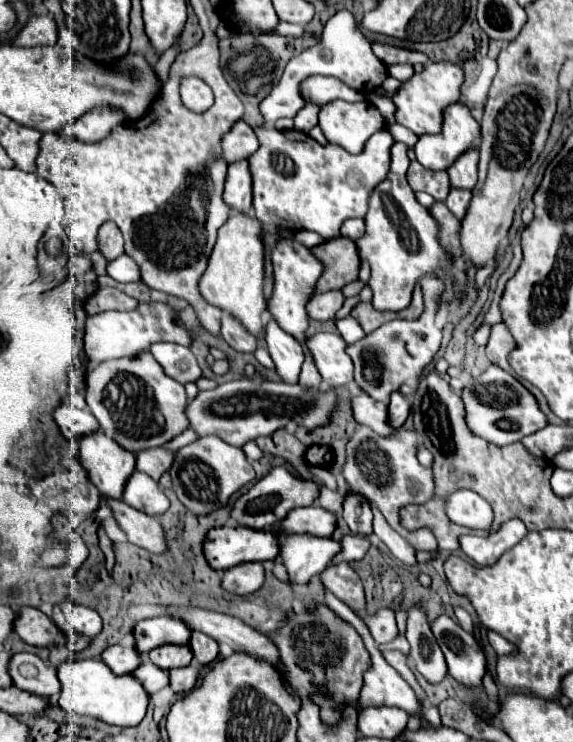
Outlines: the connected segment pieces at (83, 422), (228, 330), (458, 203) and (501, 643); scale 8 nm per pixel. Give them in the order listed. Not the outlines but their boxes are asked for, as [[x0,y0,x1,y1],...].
[[54,401,98,441],[222,313,260,353],[444,189,472,221],[486,629,514,655]]

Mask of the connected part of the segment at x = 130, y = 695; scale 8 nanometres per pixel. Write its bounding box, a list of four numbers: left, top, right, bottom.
[52,659,148,725]

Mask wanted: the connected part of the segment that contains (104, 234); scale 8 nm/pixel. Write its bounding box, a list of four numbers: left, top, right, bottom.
[98,227,124,261]

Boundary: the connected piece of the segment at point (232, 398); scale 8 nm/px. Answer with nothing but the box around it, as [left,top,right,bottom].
[186,377,338,447]

